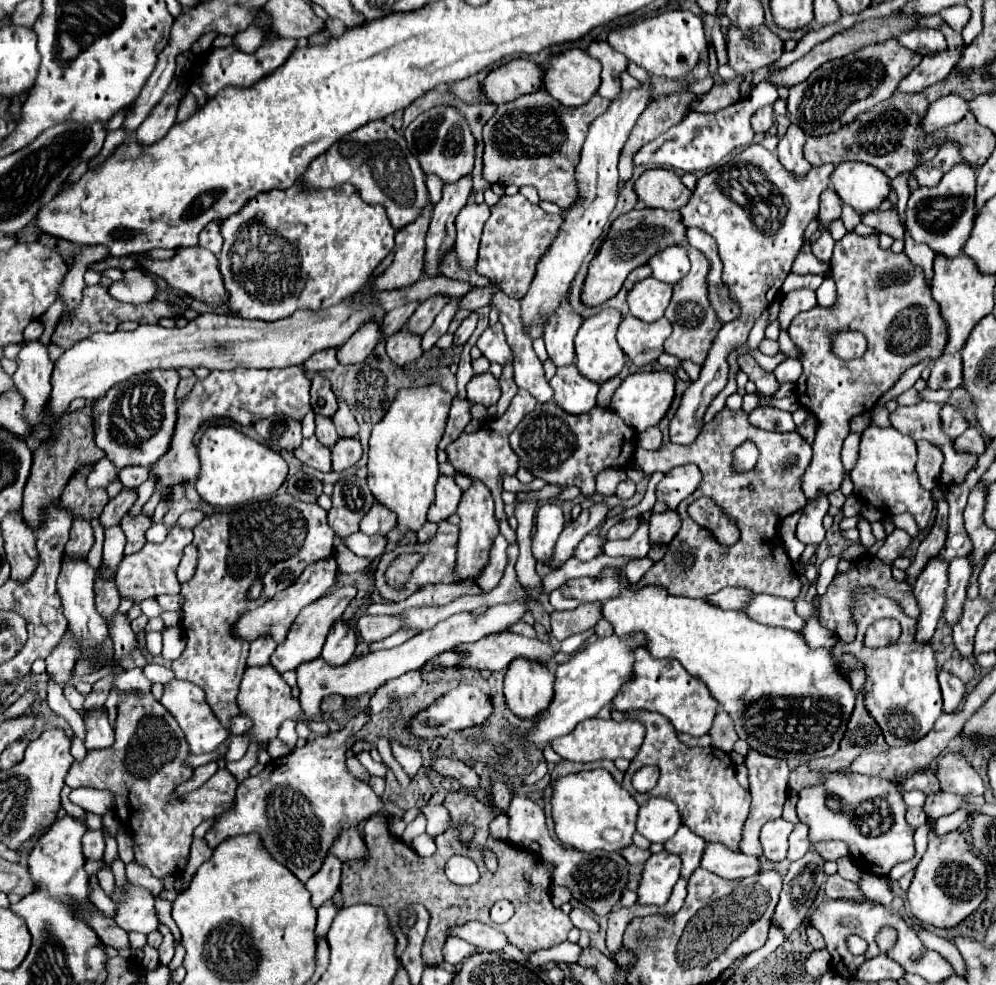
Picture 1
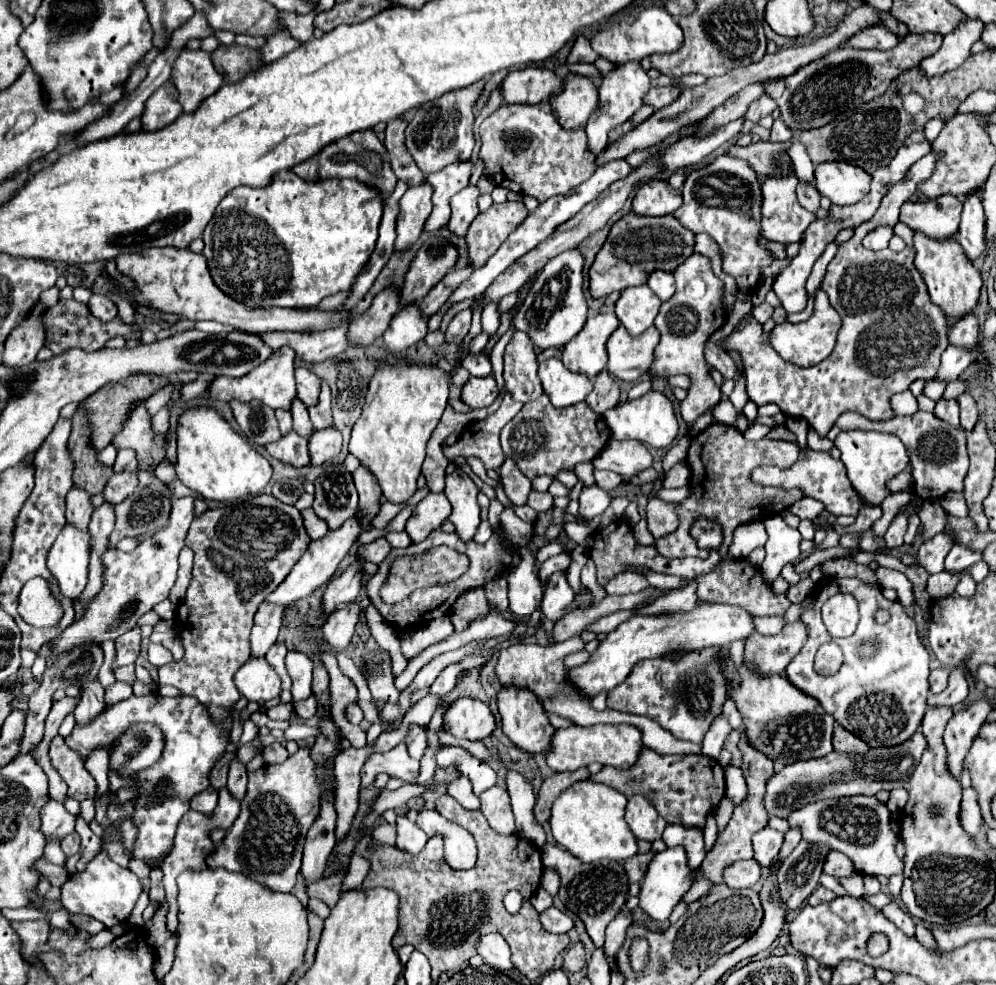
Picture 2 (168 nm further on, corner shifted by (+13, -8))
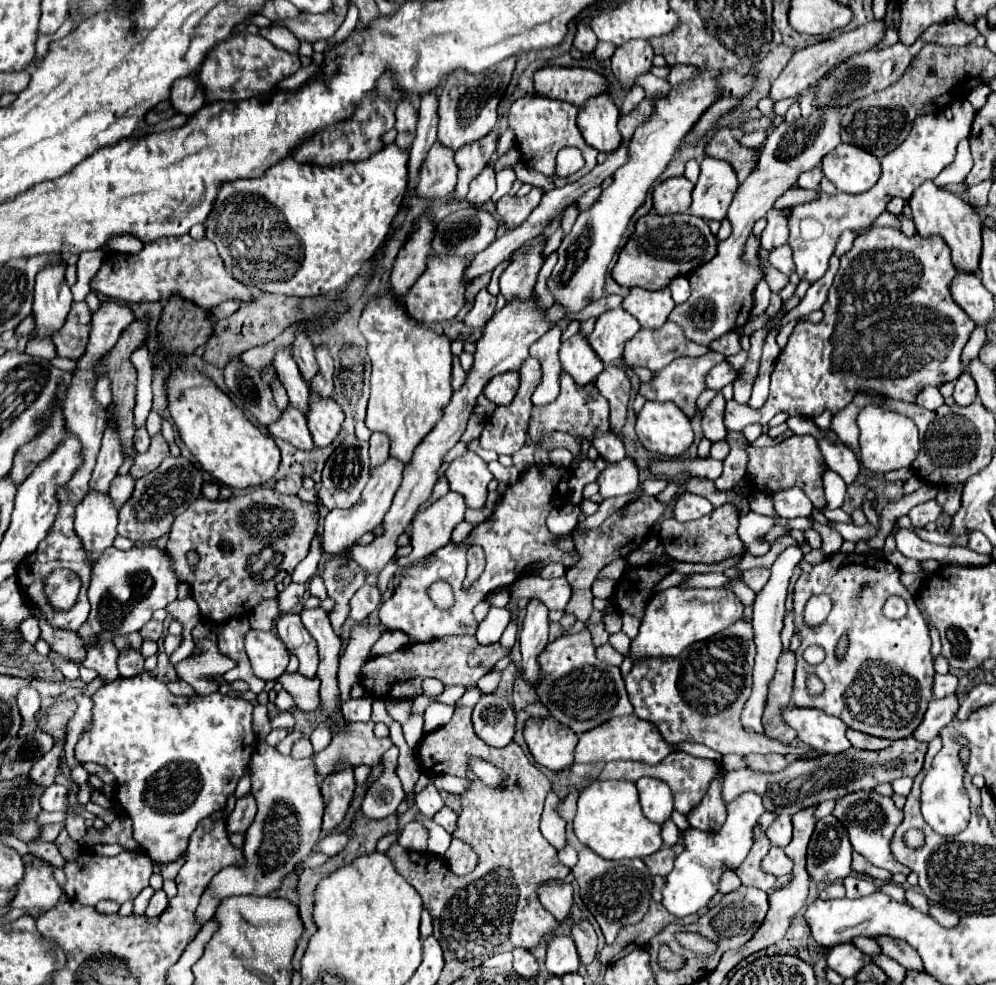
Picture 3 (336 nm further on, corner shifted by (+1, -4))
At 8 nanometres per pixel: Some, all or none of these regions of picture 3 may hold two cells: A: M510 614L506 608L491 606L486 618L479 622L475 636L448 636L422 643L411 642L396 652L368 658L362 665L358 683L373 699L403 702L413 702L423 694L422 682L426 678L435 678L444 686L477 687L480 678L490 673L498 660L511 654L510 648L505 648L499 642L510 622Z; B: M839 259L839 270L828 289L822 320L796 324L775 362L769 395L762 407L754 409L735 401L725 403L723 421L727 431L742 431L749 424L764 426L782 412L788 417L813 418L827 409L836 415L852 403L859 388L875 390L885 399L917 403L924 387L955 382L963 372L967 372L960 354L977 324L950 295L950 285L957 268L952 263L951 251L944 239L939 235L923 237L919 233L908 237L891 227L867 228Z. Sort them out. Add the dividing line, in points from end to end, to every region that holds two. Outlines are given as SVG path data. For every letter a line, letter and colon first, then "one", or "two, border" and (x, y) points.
A: two, border (475, 636), (476, 640), (482, 644), (498, 642)
B: one

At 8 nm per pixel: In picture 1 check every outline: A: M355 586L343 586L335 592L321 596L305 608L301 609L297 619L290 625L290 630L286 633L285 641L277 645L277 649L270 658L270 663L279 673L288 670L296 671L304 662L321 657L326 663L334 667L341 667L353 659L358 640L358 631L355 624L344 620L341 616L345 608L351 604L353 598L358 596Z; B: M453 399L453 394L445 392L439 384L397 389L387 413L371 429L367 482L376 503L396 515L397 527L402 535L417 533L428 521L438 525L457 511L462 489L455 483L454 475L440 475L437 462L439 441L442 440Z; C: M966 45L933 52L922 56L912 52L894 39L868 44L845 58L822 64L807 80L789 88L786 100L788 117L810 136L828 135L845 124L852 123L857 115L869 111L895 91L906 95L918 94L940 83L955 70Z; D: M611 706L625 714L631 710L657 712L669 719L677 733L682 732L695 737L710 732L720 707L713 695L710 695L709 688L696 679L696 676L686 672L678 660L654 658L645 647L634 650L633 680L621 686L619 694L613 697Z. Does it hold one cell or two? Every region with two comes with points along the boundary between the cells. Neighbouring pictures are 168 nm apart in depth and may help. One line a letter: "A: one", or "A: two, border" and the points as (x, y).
A: two, border (341, 618), (328, 629), (319, 654), (320, 656)
B: two, border (440, 475), (434, 486), (435, 494), (426, 513), (428, 520)
C: two, border (922, 56), (920, 62), (899, 82), (897, 90)
D: one

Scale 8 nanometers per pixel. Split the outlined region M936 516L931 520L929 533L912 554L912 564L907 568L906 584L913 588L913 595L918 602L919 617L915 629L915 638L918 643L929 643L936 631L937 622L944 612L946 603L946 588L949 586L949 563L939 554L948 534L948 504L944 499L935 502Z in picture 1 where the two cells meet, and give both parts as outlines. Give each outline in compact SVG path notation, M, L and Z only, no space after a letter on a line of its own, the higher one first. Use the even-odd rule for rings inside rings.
M944 499L935 502L936 516L931 520L929 533L916 548L916 552L912 554L912 564L907 568L906 584L911 587L914 585L921 570L925 569L930 558L939 555L943 548L948 534L948 504Z
M939 554L930 558L914 582L913 595L918 602L919 617L915 629L918 643L929 643L944 612L946 588L949 586L949 563Z

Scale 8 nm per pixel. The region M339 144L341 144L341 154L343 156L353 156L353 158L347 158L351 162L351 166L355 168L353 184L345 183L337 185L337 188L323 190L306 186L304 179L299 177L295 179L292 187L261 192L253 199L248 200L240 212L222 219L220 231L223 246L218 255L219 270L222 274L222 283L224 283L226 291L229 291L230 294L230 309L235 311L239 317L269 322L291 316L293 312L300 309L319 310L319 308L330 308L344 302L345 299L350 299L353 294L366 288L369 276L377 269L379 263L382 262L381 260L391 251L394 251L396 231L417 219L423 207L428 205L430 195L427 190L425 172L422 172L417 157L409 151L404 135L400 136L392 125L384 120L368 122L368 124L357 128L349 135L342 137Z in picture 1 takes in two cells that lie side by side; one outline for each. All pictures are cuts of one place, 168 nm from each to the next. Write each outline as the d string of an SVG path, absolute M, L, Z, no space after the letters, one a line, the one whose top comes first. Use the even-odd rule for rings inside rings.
M377 120L368 122L368 124L357 128L349 135L342 137L339 144L341 144L341 154L343 156L353 156L353 158L347 158L351 162L351 166L355 168L353 184L360 190L361 199L365 203L383 205L395 231L404 228L404 226L417 219L423 207L428 205L430 195L427 190L425 172L422 172L417 157L413 156L413 153L409 151L404 135L400 136L392 125L384 120Z
M299 177L295 179L292 187L285 189L272 189L267 192L257 194L253 199L248 200L240 212L236 212L227 218L222 219L221 236L223 246L218 255L219 270L222 274L222 283L226 291L230 294L230 309L236 312L239 317L248 319L263 320L266 322L275 321L281 318L291 316L293 312L300 309L319 310L319 308L330 308L336 304L350 299L353 294L362 291L368 285L369 276L377 269L379 263L391 251L394 251L395 234L391 220L383 205L367 204L361 199L360 190L354 184L337 185L337 188L321 189L306 186L304 179Z

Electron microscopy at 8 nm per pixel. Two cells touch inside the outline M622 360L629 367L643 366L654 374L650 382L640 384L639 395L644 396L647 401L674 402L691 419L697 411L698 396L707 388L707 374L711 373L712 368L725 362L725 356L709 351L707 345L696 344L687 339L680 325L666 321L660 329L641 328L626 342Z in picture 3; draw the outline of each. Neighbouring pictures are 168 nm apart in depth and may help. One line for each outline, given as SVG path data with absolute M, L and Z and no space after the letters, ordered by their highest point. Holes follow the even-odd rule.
M666 321L660 329L641 328L626 342L622 360L629 367L643 366L654 373L680 356L697 357L708 351L707 345L687 339L680 325Z
M708 351L697 357L680 356L668 364L666 368L654 372L650 382L640 384L638 394L644 396L647 401L674 402L674 405L684 411L688 419L691 419L697 411L698 396L707 388L707 374L711 373L712 368L722 362L725 362L725 356L714 351Z

